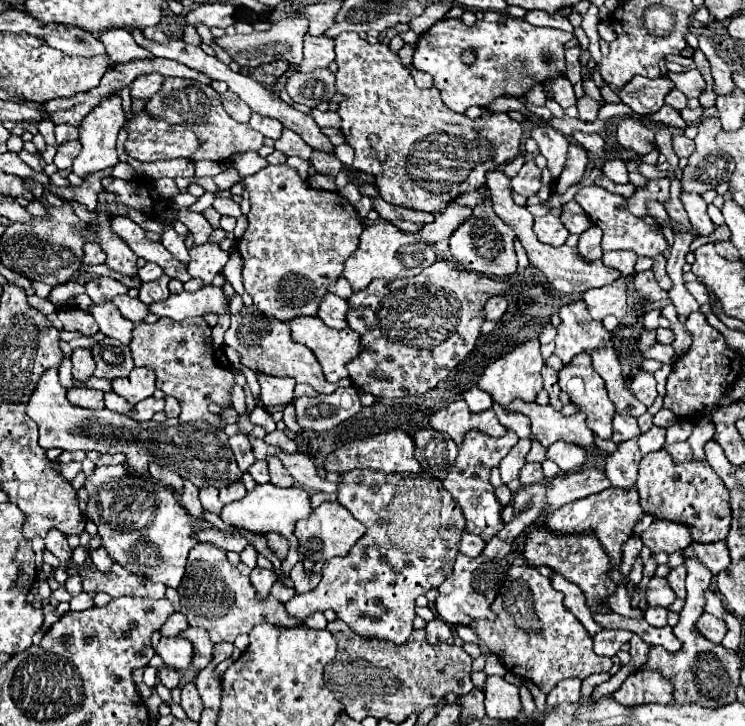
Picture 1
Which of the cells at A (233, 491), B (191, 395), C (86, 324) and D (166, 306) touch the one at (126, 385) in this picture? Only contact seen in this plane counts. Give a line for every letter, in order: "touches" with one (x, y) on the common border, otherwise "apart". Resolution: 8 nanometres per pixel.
A: apart
B: touches (153, 370)
C: apart
D: apart

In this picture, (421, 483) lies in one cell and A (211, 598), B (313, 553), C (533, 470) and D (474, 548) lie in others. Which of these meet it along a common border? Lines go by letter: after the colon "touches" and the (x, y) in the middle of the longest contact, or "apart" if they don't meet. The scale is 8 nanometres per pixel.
A: touches (291, 615)
B: touches (357, 520)
C: apart
D: touches (460, 540)

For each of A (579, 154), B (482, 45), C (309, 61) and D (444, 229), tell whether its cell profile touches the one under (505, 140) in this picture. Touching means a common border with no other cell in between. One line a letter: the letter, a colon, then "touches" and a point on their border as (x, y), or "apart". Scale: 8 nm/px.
A: apart
B: touches (445, 103)
C: touches (334, 49)
D: touches (445, 208)

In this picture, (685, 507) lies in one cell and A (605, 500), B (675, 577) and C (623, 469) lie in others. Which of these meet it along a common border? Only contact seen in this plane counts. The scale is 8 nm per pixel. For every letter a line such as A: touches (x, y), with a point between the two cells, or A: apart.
A: touches (639, 499)
B: apart
C: touches (637, 470)

